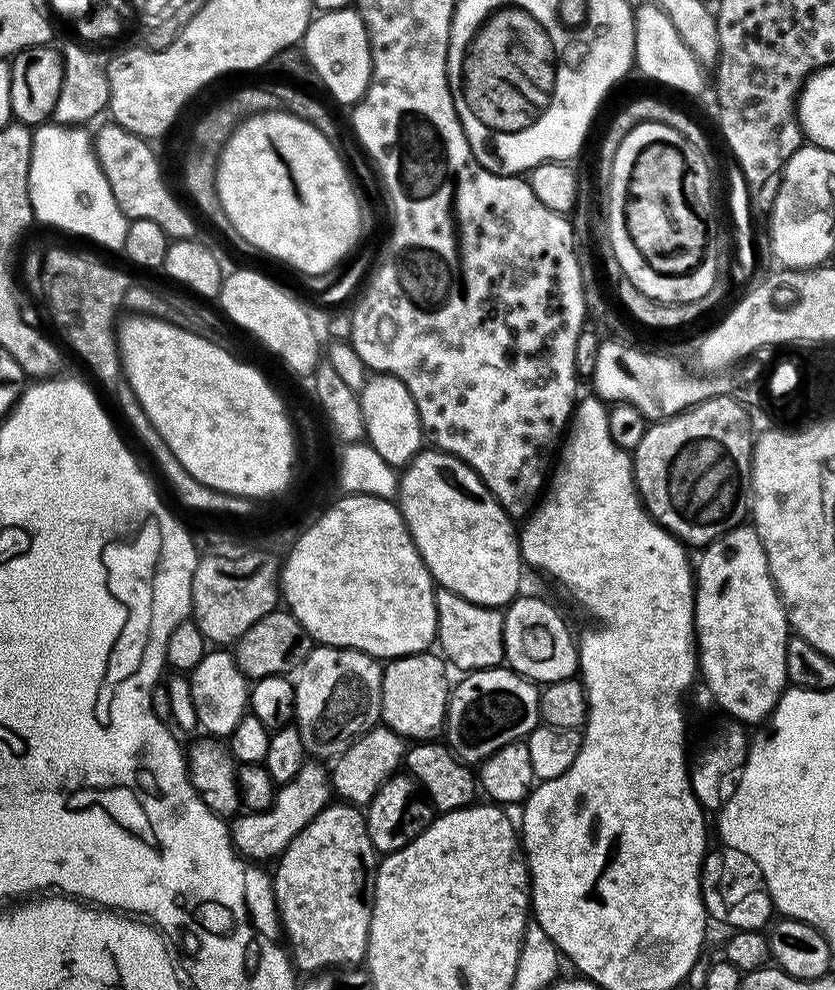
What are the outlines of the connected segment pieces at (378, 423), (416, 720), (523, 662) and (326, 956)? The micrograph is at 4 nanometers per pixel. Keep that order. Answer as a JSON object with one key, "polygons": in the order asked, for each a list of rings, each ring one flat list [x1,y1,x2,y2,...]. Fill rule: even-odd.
{"polygons":[[[372,374,365,379,364,387,358,395,364,414,366,438,373,446,371,449,381,456,385,465,407,465,422,448,420,411,416,408,416,399,412,397,410,390,406,390,406,386,397,376]],[[402,656,393,661,393,676,390,666,384,668,384,697,380,707,383,727,396,732,408,742,428,742,444,728,444,719,448,716,448,676,440,668,416,669,416,656]],[[517,595,516,599,507,605,506,611,503,613,503,615,505,614,504,632,508,635,508,648,506,644,507,663,516,675,523,676,525,680,530,680,537,686,573,679,580,667,577,637,572,637,572,632,568,629,567,622,560,617,560,612,554,605,547,604,546,601,539,600,536,596,524,595]],[[332,802,327,808,323,808,319,814,301,830,290,842,290,846,279,857,272,889,276,892,276,913,280,915,280,928,288,935,287,947,290,949,290,959,301,973,316,974,321,970,332,970,337,966,356,966,368,955,368,935,370,934,370,918,372,917,372,901,370,897,376,891,376,870,378,867,378,853,372,845,372,835,368,833,368,822,365,813,359,807,347,802]]]}

